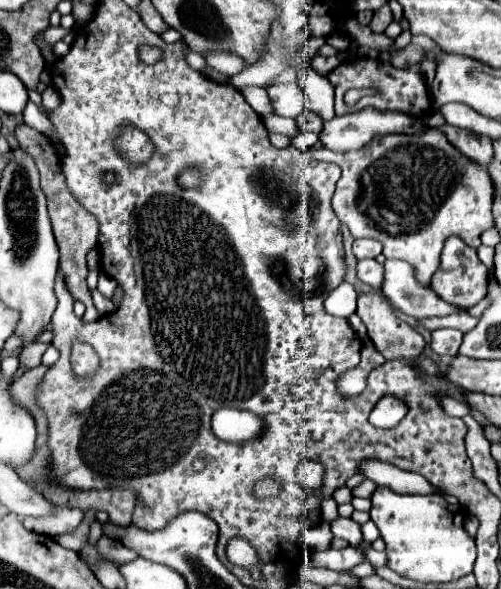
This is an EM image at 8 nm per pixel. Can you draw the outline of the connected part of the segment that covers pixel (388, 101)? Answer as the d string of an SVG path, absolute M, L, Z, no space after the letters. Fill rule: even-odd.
M351 58L351 60L345 60L345 64L339 64L327 78L331 80L331 84L335 86L335 92L337 92L337 110L335 110L335 114L355 112L355 110L359 110L363 106L379 106L379 108L405 110L411 116L429 114L427 110L431 110L431 100L427 98L427 86L425 86L417 66L409 68L409 70L399 70L391 62L387 66L379 66L379 62L371 62L369 58ZM349 88L357 88L357 90L375 88L379 94L363 96L355 106L347 106L343 96L345 96L345 92Z

